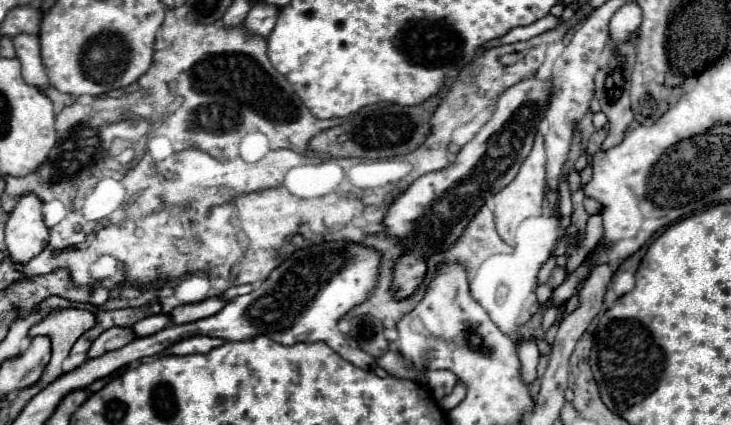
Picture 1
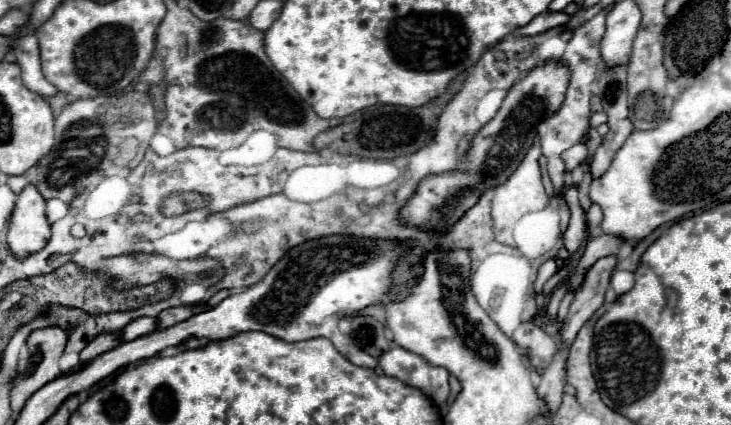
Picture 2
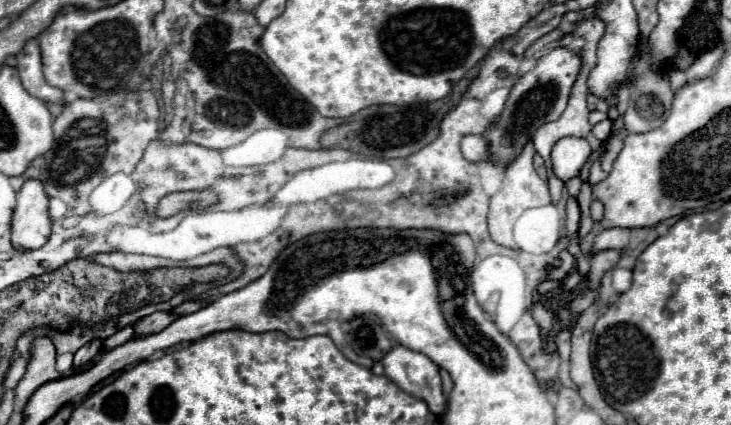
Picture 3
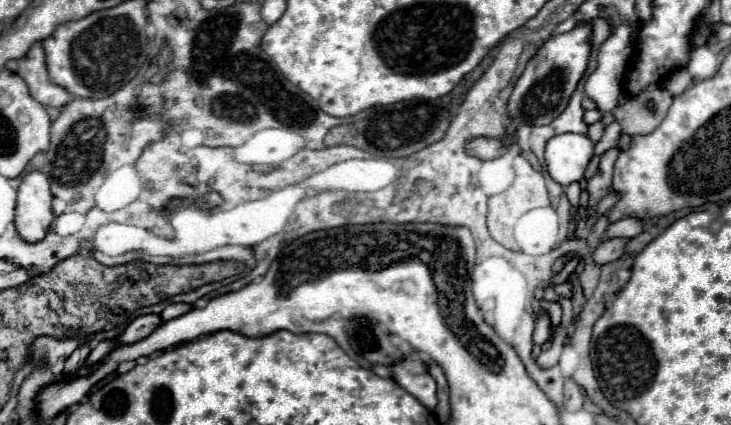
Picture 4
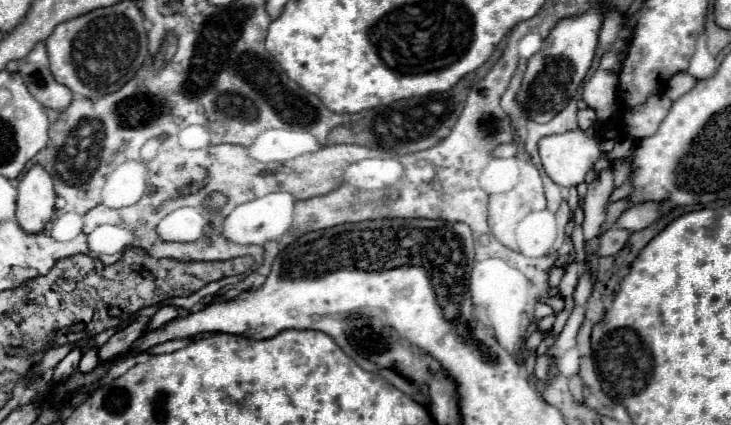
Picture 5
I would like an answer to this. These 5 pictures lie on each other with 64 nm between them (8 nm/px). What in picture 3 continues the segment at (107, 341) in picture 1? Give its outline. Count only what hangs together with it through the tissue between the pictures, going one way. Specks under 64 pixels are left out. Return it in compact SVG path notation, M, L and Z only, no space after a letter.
M96 338L96 340L88 342L86 346L82 346L82 348L74 354L74 366L82 366L82 364L94 360L94 358L100 354L100 350L102 350L102 342L104 342L104 340Z

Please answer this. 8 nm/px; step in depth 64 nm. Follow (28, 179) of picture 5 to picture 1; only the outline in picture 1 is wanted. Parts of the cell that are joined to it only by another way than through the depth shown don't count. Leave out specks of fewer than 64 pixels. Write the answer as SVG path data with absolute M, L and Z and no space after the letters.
M34 194L18 198L6 222L6 246L14 264L26 264L48 244L48 228L42 220L42 202Z

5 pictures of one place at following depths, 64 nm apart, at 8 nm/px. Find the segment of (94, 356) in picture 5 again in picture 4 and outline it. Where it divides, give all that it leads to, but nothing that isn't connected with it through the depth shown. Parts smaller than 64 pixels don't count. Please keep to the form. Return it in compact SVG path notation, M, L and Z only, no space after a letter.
M100 340L100 342L92 348L92 352L90 352L90 356L88 356L88 364L98 364L100 360L104 360L104 358L112 352L114 346L116 346L116 340Z

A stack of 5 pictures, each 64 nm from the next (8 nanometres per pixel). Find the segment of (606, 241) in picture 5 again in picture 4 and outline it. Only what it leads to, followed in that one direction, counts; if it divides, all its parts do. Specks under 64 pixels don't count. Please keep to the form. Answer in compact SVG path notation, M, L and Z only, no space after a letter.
M616 238L616 240L608 240L608 242L602 242L602 244L596 248L594 256L592 256L594 264L604 266L604 264L616 262L616 260L622 256L622 252L624 252L624 244L626 244L626 240L620 240L620 238Z

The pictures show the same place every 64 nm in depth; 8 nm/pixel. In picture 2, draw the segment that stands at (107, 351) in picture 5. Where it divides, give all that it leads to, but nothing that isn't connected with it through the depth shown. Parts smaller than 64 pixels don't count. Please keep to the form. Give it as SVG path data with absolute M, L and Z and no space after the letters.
M204 304L204 306L190 306L190 308L188 308L188 306L168 308L168 310L160 312L160 316L158 316L158 320L160 320L158 328L168 328L168 326L174 326L174 324L184 322L184 320L192 318L194 314L200 314L200 312L206 312L206 310L212 310L212 306Z

